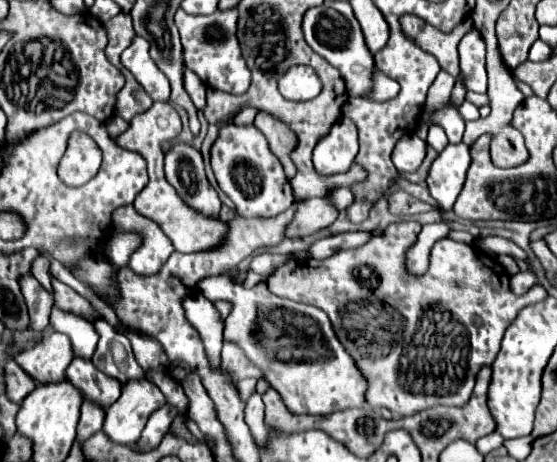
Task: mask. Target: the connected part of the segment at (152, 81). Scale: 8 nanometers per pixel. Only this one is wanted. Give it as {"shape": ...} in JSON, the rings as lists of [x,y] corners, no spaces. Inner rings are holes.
{"shape":[[[134,37],[130,47],[122,53],[122,65],[136,77],[136,81],[144,87],[144,91],[154,101],[168,101],[170,85],[164,73],[156,67],[152,57],[148,55],[148,41],[144,37]]]}

